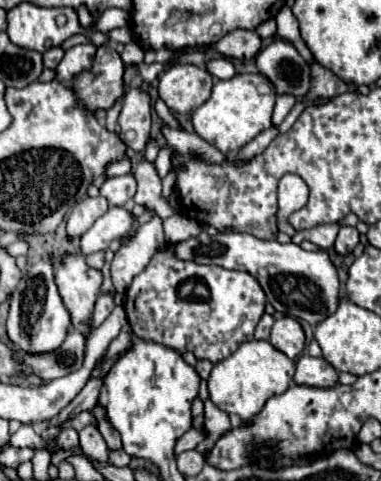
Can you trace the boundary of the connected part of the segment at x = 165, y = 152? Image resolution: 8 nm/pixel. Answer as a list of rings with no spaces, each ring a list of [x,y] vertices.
[[[163,143],[159,147],[159,155],[153,161],[153,165],[155,165],[155,171],[159,177],[165,177],[169,173],[169,169],[171,169],[171,147],[169,147],[169,143]]]

